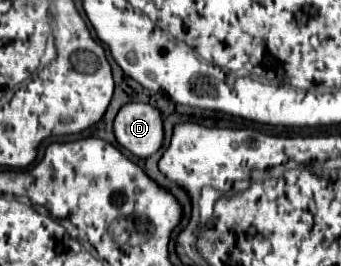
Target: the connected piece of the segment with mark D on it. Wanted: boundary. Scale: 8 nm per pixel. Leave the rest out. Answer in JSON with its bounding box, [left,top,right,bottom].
[113,103,164,157]

